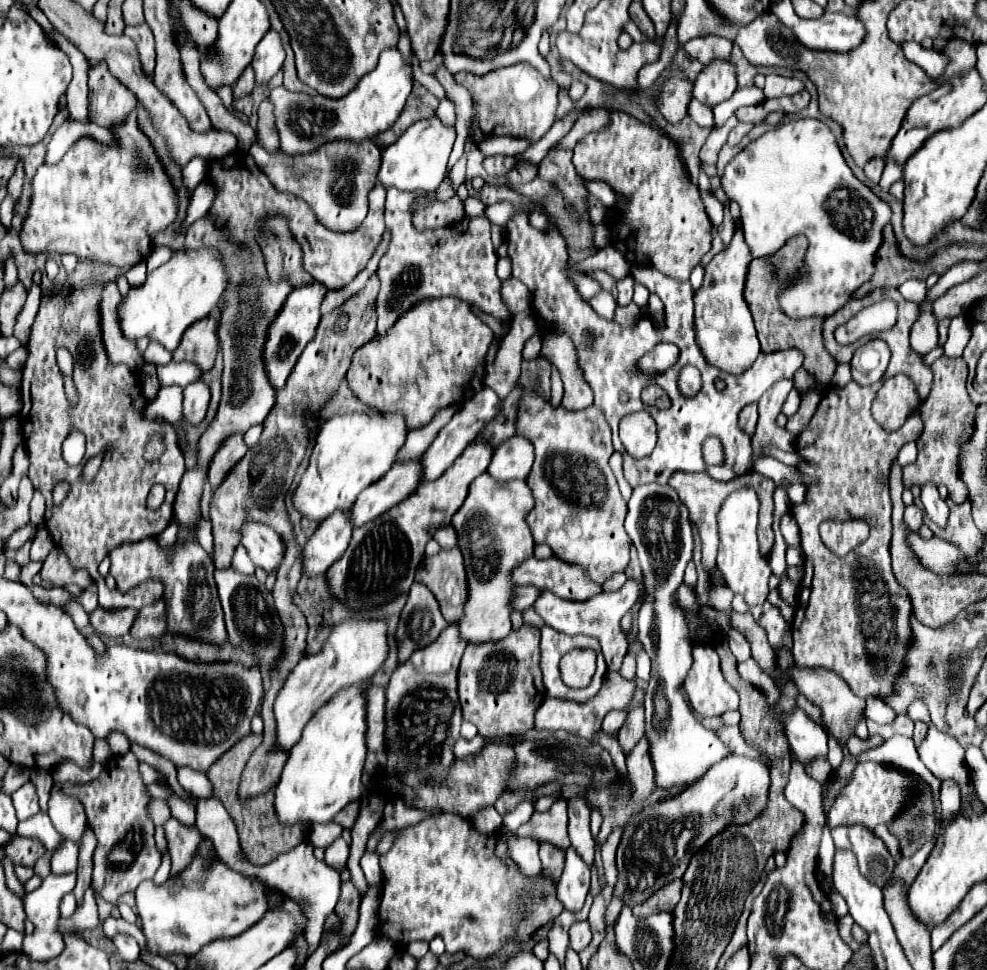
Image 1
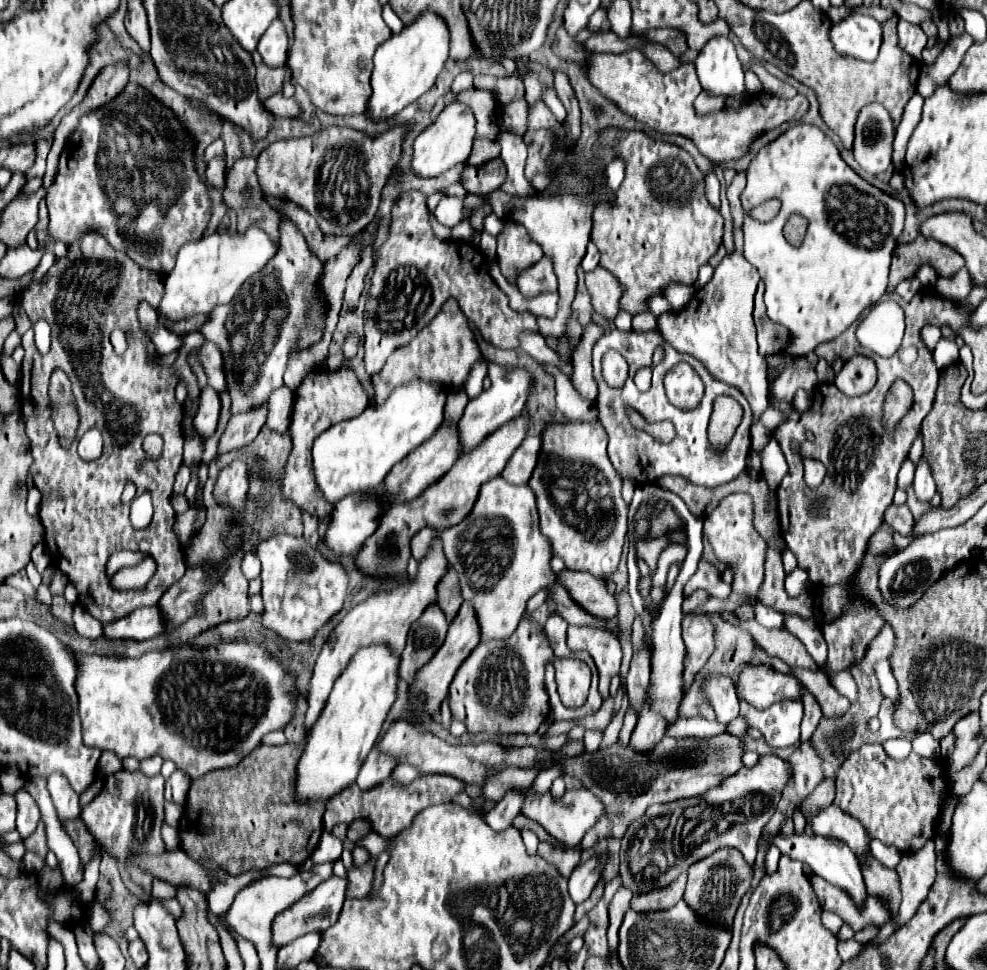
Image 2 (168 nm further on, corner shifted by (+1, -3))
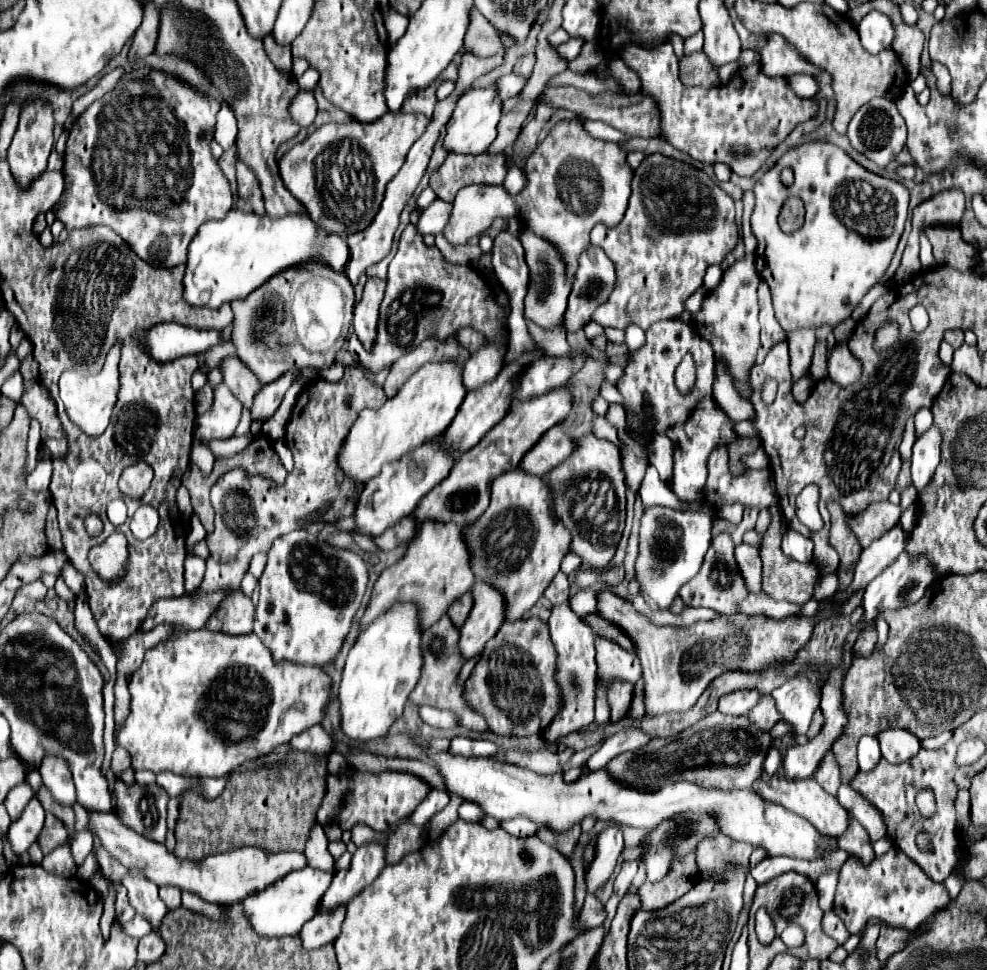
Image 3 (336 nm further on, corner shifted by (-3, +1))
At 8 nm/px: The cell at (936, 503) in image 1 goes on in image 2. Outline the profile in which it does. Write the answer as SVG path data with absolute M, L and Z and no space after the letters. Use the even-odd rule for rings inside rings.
M924 456L916 464L916 474L914 474L912 488L914 488L914 492L916 492L916 496L918 496L920 502L930 502L930 498L936 494L936 484L934 484L930 466L924 460Z

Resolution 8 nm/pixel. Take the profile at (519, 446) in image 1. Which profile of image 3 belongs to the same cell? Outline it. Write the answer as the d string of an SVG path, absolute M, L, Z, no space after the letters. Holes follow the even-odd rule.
M562 426L550 428L530 452L526 452L526 458L522 458L520 468L534 476L544 476L544 472L550 472L556 468L570 452L574 450L574 438L570 438Z

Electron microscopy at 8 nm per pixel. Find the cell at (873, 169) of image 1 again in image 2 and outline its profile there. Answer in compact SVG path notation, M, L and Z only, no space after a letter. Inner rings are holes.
M866 104L854 126L856 162L868 174L880 174L892 164L892 142L896 136L894 122L882 104Z

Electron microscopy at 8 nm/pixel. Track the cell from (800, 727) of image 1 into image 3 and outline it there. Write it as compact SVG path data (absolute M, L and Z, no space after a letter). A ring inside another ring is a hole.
M808 674L790 678L786 684L772 692L772 698L776 702L776 710L782 714L782 720L792 726L792 734L806 734L812 722L812 714L820 702L816 686Z

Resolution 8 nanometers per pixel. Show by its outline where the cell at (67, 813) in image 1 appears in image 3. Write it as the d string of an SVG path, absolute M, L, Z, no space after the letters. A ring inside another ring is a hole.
M46 756L40 766L40 772L44 786L52 792L56 802L64 806L72 806L76 802L76 788L66 760L62 760L60 756Z

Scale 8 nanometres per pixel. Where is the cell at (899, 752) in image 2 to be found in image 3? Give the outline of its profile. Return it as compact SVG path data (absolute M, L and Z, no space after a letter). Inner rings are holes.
M865 735L857 746L857 760L859 770L872 770L881 758L879 741L876 737Z

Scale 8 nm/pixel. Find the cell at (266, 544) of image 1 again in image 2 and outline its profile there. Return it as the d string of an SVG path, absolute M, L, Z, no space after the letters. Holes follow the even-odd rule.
M274 534L262 540L256 552L262 562L262 626L286 642L310 642L342 610L348 590L346 570L342 564L328 562L304 538L290 534Z

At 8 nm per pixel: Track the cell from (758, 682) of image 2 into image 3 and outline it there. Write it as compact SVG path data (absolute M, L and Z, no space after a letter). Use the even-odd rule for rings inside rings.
M734 690L720 698L718 710L724 714L732 714L732 716L744 716L748 714L750 708L758 704L760 698L762 694L758 690Z

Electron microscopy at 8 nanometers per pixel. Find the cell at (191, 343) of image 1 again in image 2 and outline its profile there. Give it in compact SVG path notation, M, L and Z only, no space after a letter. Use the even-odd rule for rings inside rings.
M206 342L200 350L192 352L200 358L204 372L208 376L208 386L212 386L216 392L228 392L226 388L226 374L224 374L224 364L222 364L222 354L216 344Z

